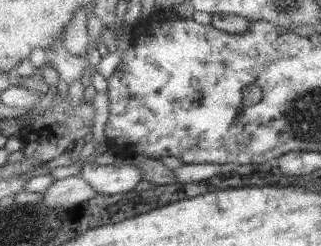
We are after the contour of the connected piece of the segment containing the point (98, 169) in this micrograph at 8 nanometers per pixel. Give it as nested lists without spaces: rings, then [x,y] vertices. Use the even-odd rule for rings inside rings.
[[[120,161],[109,165],[86,164],[80,173],[98,194],[105,195],[133,191],[144,180],[143,171],[137,165]]]

